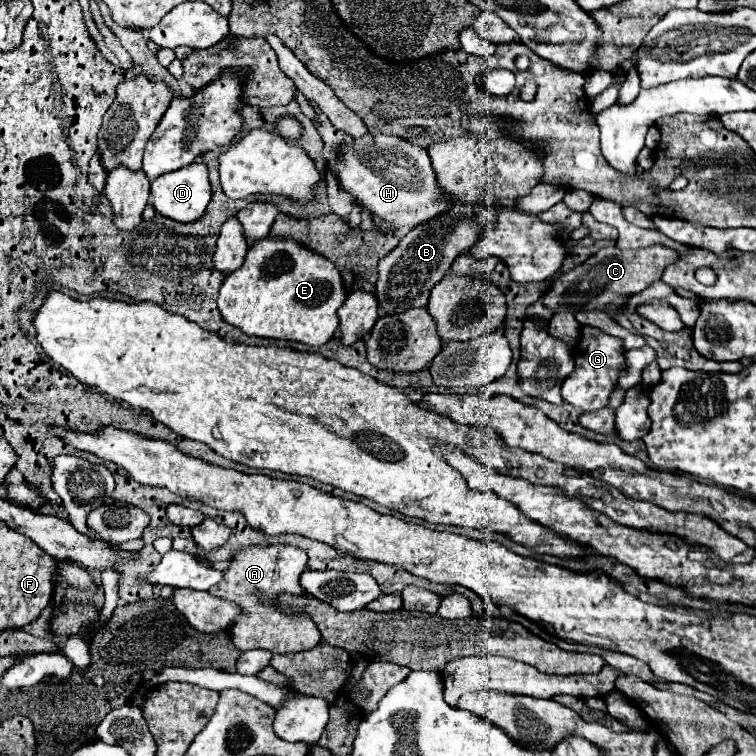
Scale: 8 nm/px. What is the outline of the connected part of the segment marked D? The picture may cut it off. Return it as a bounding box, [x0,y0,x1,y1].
[150,163,212,223]

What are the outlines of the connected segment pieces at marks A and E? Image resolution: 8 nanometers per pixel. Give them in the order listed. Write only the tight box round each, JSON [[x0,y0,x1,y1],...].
[[210,545,320,654],[218,239,346,347]]

